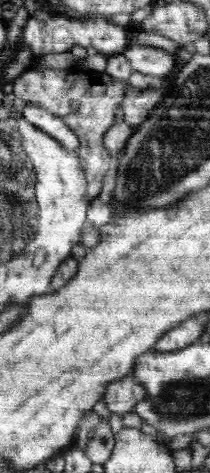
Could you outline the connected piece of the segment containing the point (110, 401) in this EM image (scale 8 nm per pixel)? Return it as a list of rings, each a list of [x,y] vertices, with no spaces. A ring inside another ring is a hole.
[[[131,374],[122,379],[114,380],[104,390],[104,403],[110,413],[122,416],[134,411],[134,407],[144,401],[148,394],[146,388]]]

